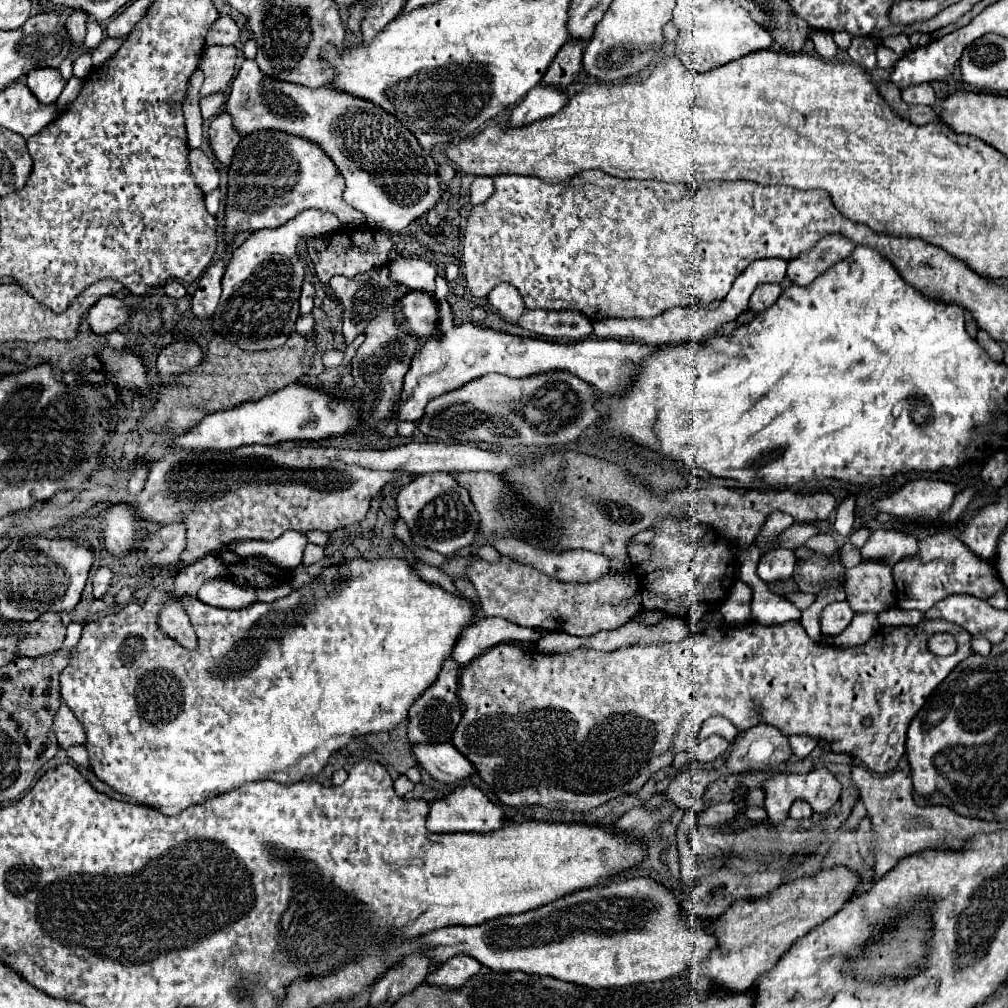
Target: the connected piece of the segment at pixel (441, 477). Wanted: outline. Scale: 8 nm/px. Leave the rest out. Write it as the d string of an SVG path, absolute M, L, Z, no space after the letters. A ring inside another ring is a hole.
M432 472L416 476L398 492L396 508L412 534L414 546L434 550L446 558L456 556L464 546L472 546L474 536L478 536L478 510L452 474Z

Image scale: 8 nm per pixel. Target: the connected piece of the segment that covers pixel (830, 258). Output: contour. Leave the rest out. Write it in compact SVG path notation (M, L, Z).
M838 236L822 238L818 242L818 246L814 246L810 252L802 252L802 256L798 256L798 260L788 262L790 282L808 286L822 272L832 268L836 262L840 262L844 258L844 254L848 254L848 246L842 246L848 242L832 242L832 238L838 238Z

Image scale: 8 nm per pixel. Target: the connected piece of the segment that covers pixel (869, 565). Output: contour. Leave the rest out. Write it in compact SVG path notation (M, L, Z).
M866 560L846 572L846 600L854 612L882 612L894 606L894 580L882 560Z

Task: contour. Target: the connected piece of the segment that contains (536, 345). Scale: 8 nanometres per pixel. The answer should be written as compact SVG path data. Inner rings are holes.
M438 300L438 316L442 316L442 320L438 320L438 332L430 336L430 340L414 354L410 370L404 376L398 416L378 426L380 436L396 438L398 424L418 422L424 416L424 408L432 398L450 392L454 388L460 388L466 382L490 372L504 374L510 378L524 378L552 370L568 370L570 374L588 382L606 396L622 394L634 376L636 364L656 350L652 344L638 344L638 342L624 344L620 340L600 340L600 338L586 338L574 344L558 344L540 338L514 336L492 328L480 328L472 322L454 324L452 306L448 304L448 300Z

